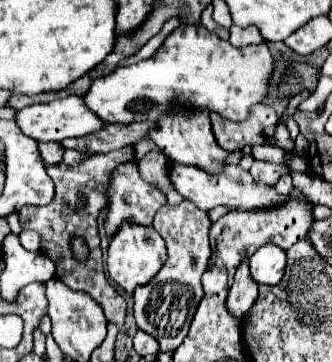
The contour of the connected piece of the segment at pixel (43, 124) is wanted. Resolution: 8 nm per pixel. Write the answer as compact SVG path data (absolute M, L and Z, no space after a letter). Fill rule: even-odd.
M68 95L64 99L56 99L50 103L24 107L16 113L16 123L28 137L36 141L64 141L68 137L84 137L106 127L106 123L84 105L84 97L78 95Z

